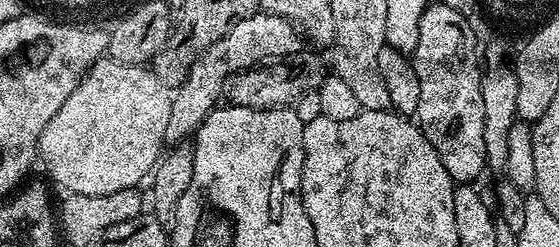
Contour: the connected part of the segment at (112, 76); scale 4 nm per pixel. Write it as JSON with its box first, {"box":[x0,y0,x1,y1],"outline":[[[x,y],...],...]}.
{"box":[38,58,171,196],"outline":[[[109,58],[97,60],[86,72],[86,77],[76,86],[76,90],[72,90],[72,94],[68,94],[68,102],[64,102],[64,106],[60,106],[60,110],[56,110],[56,114],[52,114],[52,122],[48,122],[48,126],[44,126],[44,130],[38,139],[38,156],[40,164],[50,171],[50,176],[65,191],[70,194],[88,194],[95,196],[96,194],[116,194],[116,190],[128,190],[129,188],[138,188],[141,180],[151,175],[155,164],[158,163],[163,155],[164,147],[167,143],[166,131],[168,130],[168,114],[170,113],[171,89],[166,88],[160,82],[160,78],[156,78],[153,70],[146,66],[137,64],[121,64]]]}

